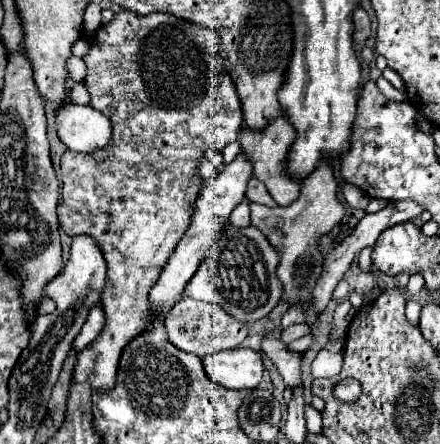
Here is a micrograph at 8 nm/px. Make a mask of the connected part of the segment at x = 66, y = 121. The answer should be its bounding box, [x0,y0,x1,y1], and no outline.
[56,104,112,152]

